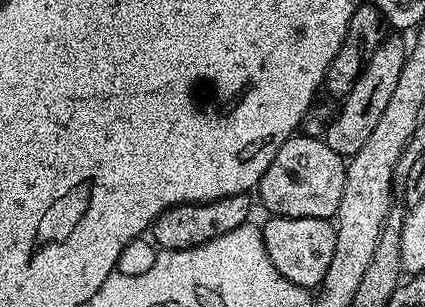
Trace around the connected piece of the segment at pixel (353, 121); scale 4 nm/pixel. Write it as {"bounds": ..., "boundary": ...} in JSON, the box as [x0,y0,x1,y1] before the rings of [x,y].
{"bounds":[324,36,408,156],"boundary":[[[387,36],[383,42],[378,43],[378,47],[367,58],[352,92],[348,92],[348,96],[341,99],[338,117],[332,120],[324,135],[324,140],[328,148],[332,148],[332,152],[343,156],[352,156],[360,152],[368,136],[372,136],[388,100],[392,100],[396,80],[400,80],[400,72],[404,68],[408,53],[407,47],[402,47],[401,40],[394,37],[398,36]]]}

